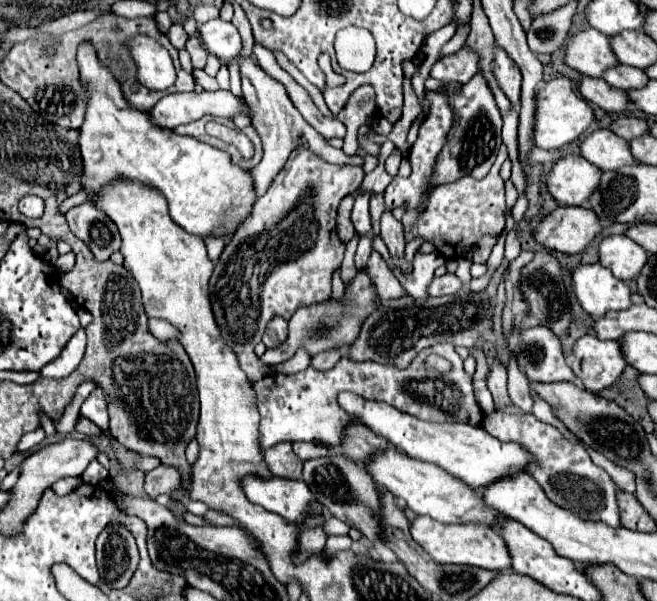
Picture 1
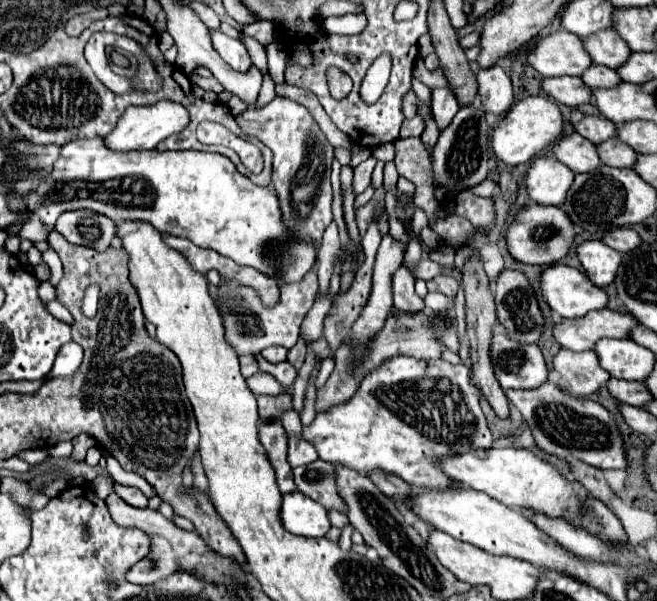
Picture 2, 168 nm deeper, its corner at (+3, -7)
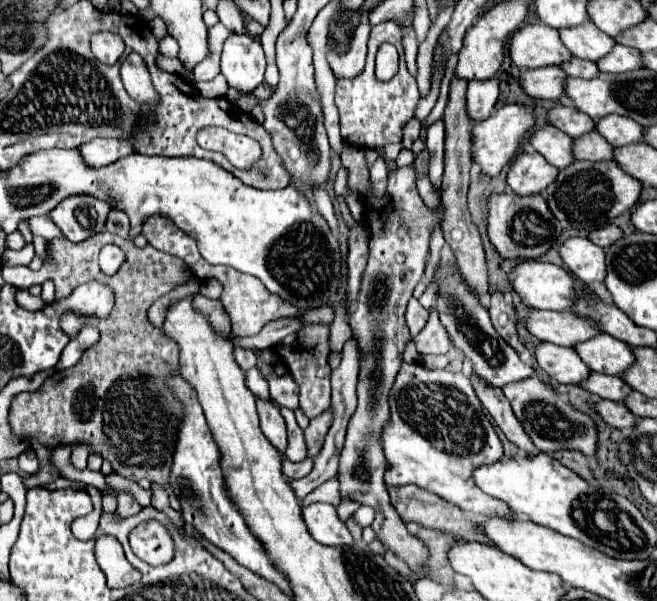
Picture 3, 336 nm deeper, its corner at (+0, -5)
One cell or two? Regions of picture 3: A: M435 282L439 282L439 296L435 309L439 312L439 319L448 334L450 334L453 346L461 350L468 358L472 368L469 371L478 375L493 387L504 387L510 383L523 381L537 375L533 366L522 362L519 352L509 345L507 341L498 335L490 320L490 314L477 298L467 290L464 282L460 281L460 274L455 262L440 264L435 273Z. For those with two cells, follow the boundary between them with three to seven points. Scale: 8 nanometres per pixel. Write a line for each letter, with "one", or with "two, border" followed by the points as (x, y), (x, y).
A: one

